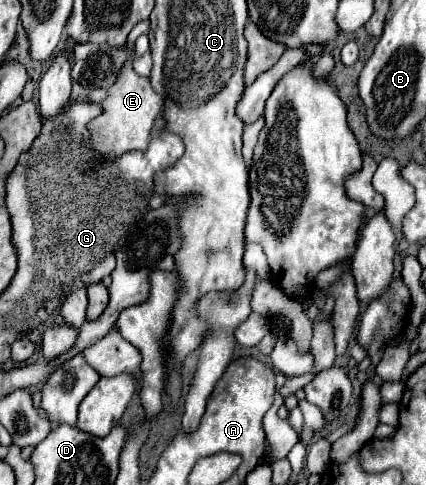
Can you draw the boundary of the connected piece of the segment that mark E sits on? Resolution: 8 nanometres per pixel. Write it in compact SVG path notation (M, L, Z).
M127 62L125 70L121 70L121 78L117 78L107 94L109 96L101 104L103 114L89 124L91 146L109 158L117 158L123 152L131 150L145 150L149 142L149 130L155 118L163 112L163 100L149 86L149 78L137 76L131 68L131 62Z

